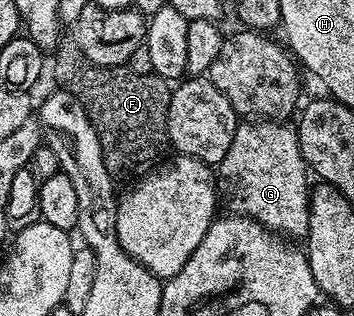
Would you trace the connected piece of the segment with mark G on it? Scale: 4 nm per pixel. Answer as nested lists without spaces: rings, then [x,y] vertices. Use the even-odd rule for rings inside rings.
[[[259,117],[236,126],[233,145],[217,165],[217,195],[230,214],[256,219],[272,233],[303,241],[309,229],[307,175],[298,130],[290,122]]]

